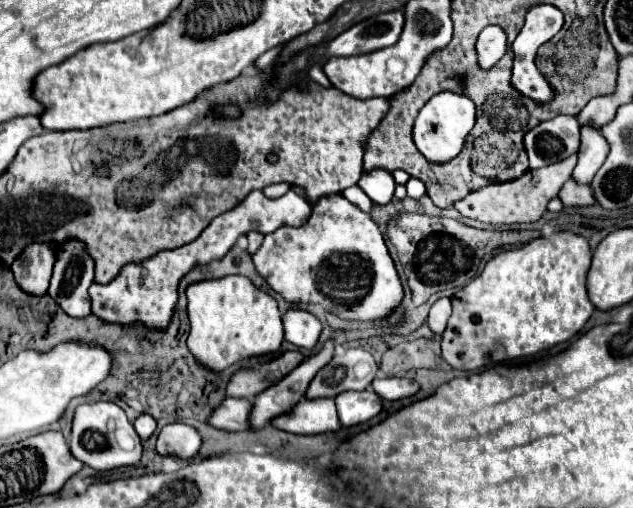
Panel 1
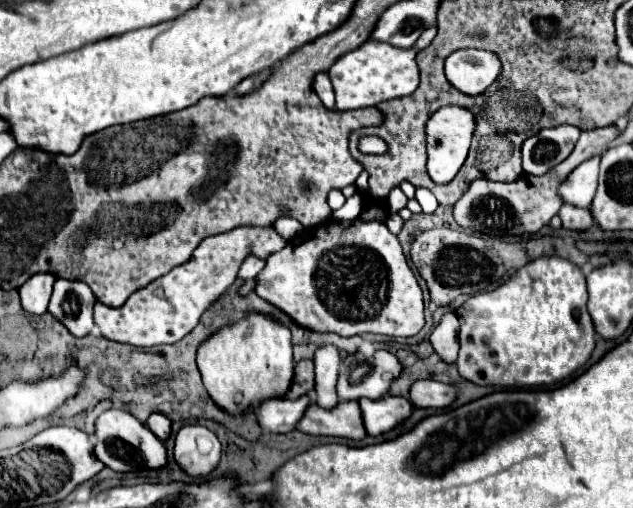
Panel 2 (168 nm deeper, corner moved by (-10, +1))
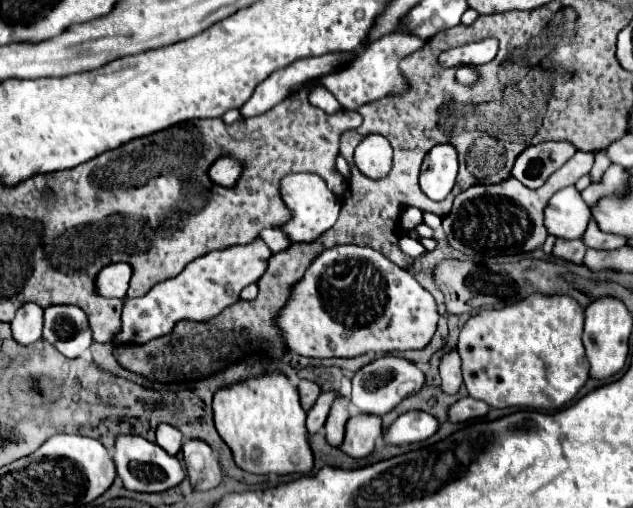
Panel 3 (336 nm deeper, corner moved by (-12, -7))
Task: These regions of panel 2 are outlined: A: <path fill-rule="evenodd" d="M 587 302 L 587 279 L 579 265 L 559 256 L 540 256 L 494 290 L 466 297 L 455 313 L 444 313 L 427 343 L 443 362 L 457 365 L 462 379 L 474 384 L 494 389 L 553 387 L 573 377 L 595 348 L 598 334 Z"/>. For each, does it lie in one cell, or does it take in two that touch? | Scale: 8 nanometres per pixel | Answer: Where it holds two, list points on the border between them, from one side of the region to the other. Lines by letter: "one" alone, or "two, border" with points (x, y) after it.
A: two, border (455, 312), (458, 319), (458, 354), (455, 362)

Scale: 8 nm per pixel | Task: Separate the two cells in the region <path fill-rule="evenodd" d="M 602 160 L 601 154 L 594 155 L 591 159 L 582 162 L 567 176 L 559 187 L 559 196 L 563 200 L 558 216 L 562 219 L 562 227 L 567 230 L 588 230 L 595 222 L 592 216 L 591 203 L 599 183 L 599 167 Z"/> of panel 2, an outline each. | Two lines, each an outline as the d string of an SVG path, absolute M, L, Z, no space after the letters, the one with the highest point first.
M601 154L582 162L567 176L559 187L559 196L563 204L576 207L591 207L599 183Z
M563 204L558 216L562 219L562 227L567 230L588 230L595 222L591 207L576 207L571 204Z

